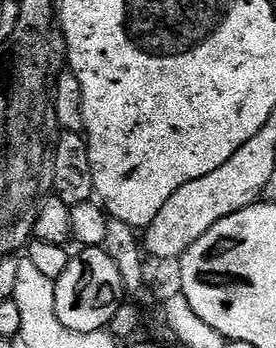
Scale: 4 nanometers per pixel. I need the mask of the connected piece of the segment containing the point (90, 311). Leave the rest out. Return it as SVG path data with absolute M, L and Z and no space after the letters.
M86 247L82 254L71 256L64 275L55 281L56 315L60 315L60 323L72 331L96 331L106 329L118 314L118 308L124 304L124 286L120 267L107 255L105 248Z

